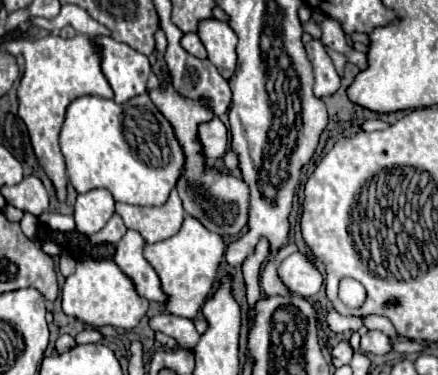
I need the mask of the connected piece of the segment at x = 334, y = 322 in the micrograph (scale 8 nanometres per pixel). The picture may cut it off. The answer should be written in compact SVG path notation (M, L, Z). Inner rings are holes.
M334 308L332 310L326 310L324 312L324 324L334 332L334 334L340 334L340 332L346 332L346 330L358 330L362 326L362 318L356 318L356 316L342 316L338 314Z

